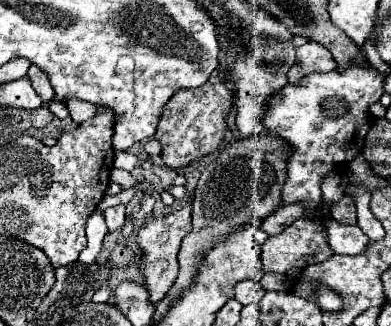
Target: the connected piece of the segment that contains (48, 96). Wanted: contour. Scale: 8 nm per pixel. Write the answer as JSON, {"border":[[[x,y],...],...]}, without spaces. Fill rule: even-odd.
{"border":[[[30,65],[30,69],[28,69],[28,79],[32,81],[32,87],[36,89],[36,93],[40,95],[40,99],[42,99],[44,103],[48,103],[48,101],[54,99],[52,87],[48,85],[48,75],[46,75],[40,67]]]}

